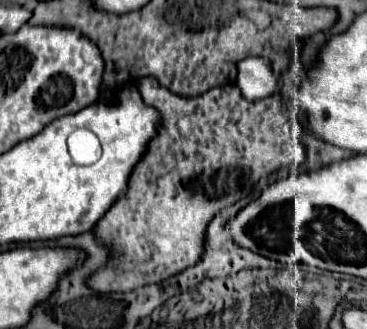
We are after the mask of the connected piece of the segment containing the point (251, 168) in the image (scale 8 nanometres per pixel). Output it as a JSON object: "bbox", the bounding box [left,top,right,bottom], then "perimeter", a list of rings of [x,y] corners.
{"bbox":[88,77,312,293],"perimeter":[[[152,77],[138,79],[136,87],[142,101],[160,111],[162,125],[156,139],[148,145],[142,161],[134,167],[126,193],[94,227],[102,241],[108,241],[122,251],[120,259],[94,273],[88,281],[90,287],[98,289],[100,293],[132,291],[144,285],[162,283],[164,279],[194,267],[206,253],[206,227],[214,215],[224,207],[248,197],[262,177],[268,177],[284,167],[296,167],[300,161],[304,161],[308,157],[308,149],[302,139],[312,135],[308,127],[300,123],[300,109],[294,109],[292,115],[286,113],[288,103],[282,95],[252,103],[242,97],[236,85],[222,85],[206,91],[200,97],[184,99],[170,93],[166,87],[160,87]]]}

